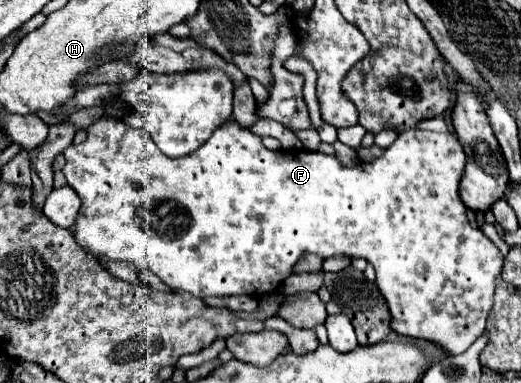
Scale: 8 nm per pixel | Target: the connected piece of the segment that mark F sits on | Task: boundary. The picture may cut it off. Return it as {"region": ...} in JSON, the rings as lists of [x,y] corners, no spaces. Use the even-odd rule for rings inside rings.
{"region":[[[109,115],[97,119],[97,121],[95,121],[93,125],[89,125],[85,131],[87,131],[87,139],[85,139],[81,145],[75,145],[75,143],[73,143],[73,145],[69,145],[69,147],[63,151],[63,155],[65,155],[63,175],[67,177],[67,185],[69,185],[71,189],[75,189],[75,193],[81,197],[81,209],[79,209],[79,215],[77,215],[77,219],[75,219],[75,225],[73,225],[73,237],[75,237],[75,241],[77,241],[87,253],[91,253],[95,259],[99,259],[99,261],[129,261],[129,263],[135,265],[137,271],[143,271],[143,269],[153,271],[153,273],[155,273],[165,285],[169,285],[173,291],[187,291],[187,293],[191,293],[193,297],[203,299],[203,297],[225,297],[225,295],[253,295],[253,297],[257,297],[257,295],[275,291],[275,289],[277,289],[277,287],[279,287],[279,285],[293,273],[293,265],[295,265],[295,263],[299,261],[299,257],[305,255],[305,253],[315,253],[315,255],[319,255],[319,257],[323,257],[323,259],[329,259],[329,257],[335,257],[335,255],[347,255],[347,257],[351,257],[351,259],[353,259],[353,257],[361,257],[361,259],[365,259],[367,263],[371,263],[371,265],[375,267],[375,273],[377,273],[375,283],[377,283],[379,291],[383,293],[383,297],[387,299],[389,311],[393,313],[393,331],[397,331],[397,333],[401,333],[401,335],[417,337],[417,339],[429,339],[429,341],[435,341],[435,343],[441,345],[449,355],[459,355],[459,353],[467,351],[469,345],[483,333],[483,329],[485,329],[485,321],[487,321],[487,315],[489,315],[489,309],[493,307],[495,279],[497,279],[499,273],[501,273],[503,257],[501,257],[497,245],[495,245],[489,237],[485,237],[483,231],[473,229],[473,227],[469,225],[469,219],[467,219],[467,207],[465,207],[465,203],[463,203],[461,197],[459,197],[459,183],[461,183],[461,175],[463,175],[463,171],[465,171],[467,155],[465,155],[465,149],[463,149],[461,141],[457,139],[455,133],[449,133],[449,131],[445,131],[445,133],[435,133],[435,131],[423,131],[423,129],[413,127],[413,129],[407,129],[407,131],[399,133],[397,141],[395,141],[391,147],[387,147],[385,153],[383,153],[379,159],[375,159],[375,161],[371,161],[371,163],[357,163],[357,165],[353,165],[353,167],[345,167],[345,165],[339,163],[337,157],[333,157],[333,155],[325,155],[325,153],[319,153],[319,151],[297,151],[297,153],[293,153],[293,151],[283,151],[283,149],[281,149],[281,151],[269,151],[269,149],[261,143],[261,137],[259,137],[259,135],[255,135],[253,131],[241,127],[235,119],[227,119],[223,125],[219,125],[219,127],[215,129],[215,133],[209,137],[209,141],[207,141],[201,149],[197,149],[197,153],[191,153],[191,157],[181,157],[181,159],[165,157],[165,155],[157,149],[155,141],[149,137],[149,133],[147,133],[145,129],[135,129],[135,127],[123,123],[121,119],[115,119],[115,117],[109,117]]]}

